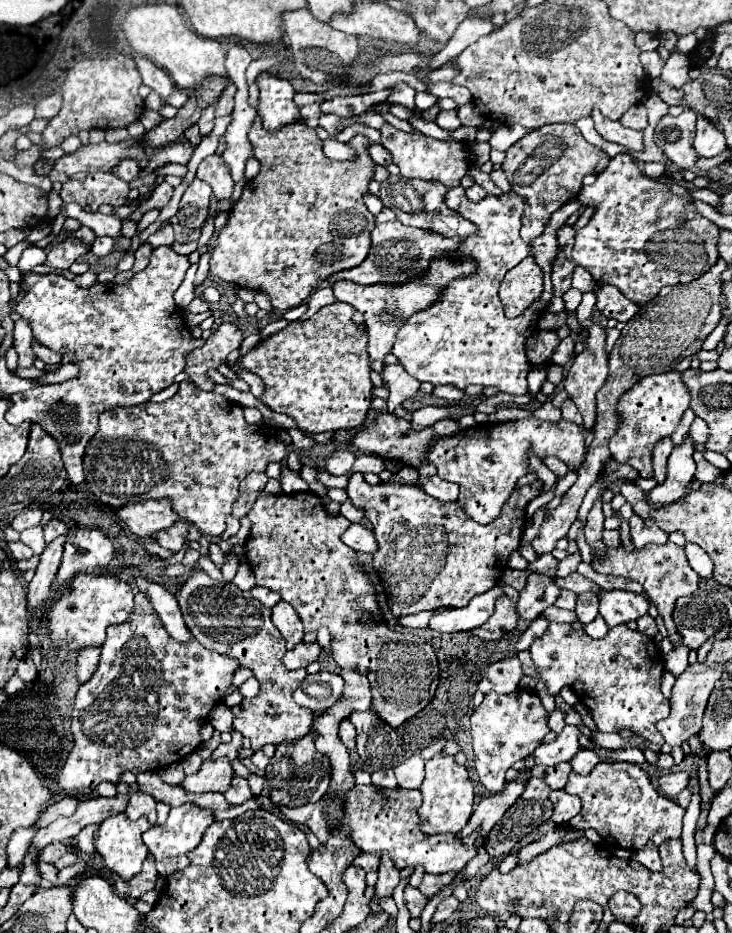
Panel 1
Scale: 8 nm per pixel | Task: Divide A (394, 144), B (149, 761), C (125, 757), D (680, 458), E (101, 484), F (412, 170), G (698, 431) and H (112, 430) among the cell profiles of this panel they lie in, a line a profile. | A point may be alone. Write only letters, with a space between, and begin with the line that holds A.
A F
B C
D
E H
G

